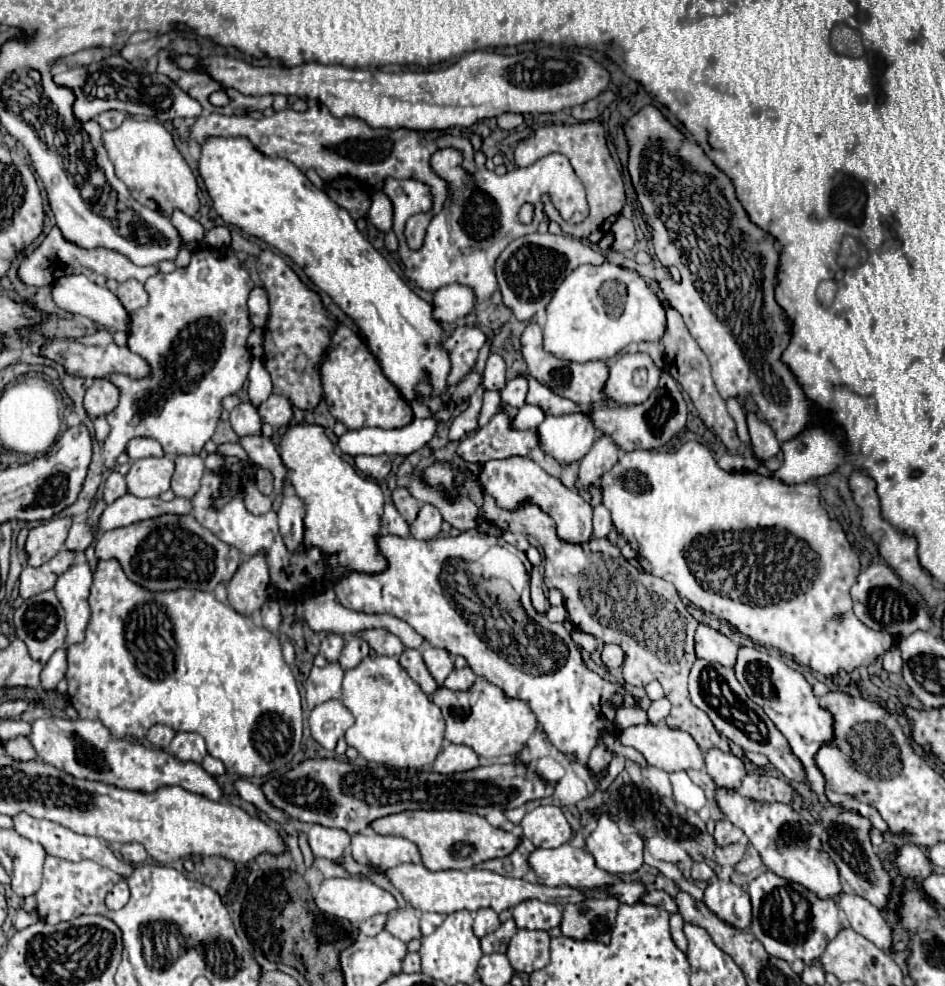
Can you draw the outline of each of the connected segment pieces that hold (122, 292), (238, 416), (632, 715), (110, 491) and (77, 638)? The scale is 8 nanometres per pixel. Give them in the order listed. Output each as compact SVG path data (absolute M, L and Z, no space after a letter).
M139 280L121 282L115 296L121 300L121 304L125 306L127 312L145 306L147 300L149 300L149 296L147 296L147 292L145 292L145 288L143 288L143 284Z
M243 400L239 406L235 406L231 410L229 420L231 420L231 426L237 432L237 436L259 434L261 432L261 416L249 400Z
M629 706L629 708L619 708L615 714L615 726L619 730L625 730L629 726L635 724L645 724L647 722L647 714L645 710L641 710L639 706Z
M113 470L107 480L105 480L105 488L103 488L103 498L107 504L111 504L113 500L117 500L119 496L127 494L127 484L125 484L125 476L119 474L117 470Z
M75 562L73 568L57 578L55 592L65 608L67 622L67 642L77 644L85 638L85 628L89 622L89 588L91 588L91 568L87 562Z

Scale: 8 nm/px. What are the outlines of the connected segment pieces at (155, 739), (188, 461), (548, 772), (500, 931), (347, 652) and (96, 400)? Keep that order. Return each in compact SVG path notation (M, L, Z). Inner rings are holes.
M155 724L155 726L147 732L147 740L149 740L153 746L165 750L165 748L169 748L169 744L171 744L171 740L173 740L175 734L177 734L177 732L175 732L171 726Z
M175 456L175 474L171 480L171 490L177 496L193 498L199 490L199 480L205 472L205 464L199 456Z
M547 756L547 758L541 758L541 760L535 764L535 768L537 768L537 774L543 776L545 780L549 780L551 784L559 782L559 780L565 776L563 764L557 762L555 758L549 758L549 756Z
M513 920L503 922L493 934L481 938L481 948L483 954L493 954L493 952L505 952L509 946L509 940L513 938L513 934L517 932L517 926Z
M349 636L347 644L343 648L343 654L339 658L339 666L343 670L355 668L367 654L369 654L369 644L365 644L365 640L361 640L359 636Z
M95 378L91 388L85 392L85 410L91 418L109 414L119 400L119 388L109 378Z

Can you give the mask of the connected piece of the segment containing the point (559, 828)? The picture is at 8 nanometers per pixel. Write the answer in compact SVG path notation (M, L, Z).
M539 806L521 820L523 836L537 848L559 848L571 840L573 830L559 806Z

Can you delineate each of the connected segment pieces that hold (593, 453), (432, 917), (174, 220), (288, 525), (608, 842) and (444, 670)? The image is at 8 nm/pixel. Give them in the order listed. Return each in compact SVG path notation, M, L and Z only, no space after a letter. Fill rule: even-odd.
M601 434L579 462L579 480L583 482L583 486L593 486L593 482L597 482L601 474L611 470L619 458L617 454L619 448L613 438Z
M423 912L423 914L421 914L421 934L423 934L423 936L429 936L441 922L443 922L443 916L441 916L441 914Z
M177 210L171 216L171 224L177 228L181 240L185 240L185 242L199 242L199 240L203 240L205 228L195 218L191 218L191 216L187 216L187 214Z
M285 494L279 508L279 530L289 550L295 550L303 540L303 518L305 518L305 502L293 494Z
M601 814L597 828L587 836L587 850L593 854L597 866L609 874L631 874L641 868L643 864L643 840L639 834L623 836L617 824L607 816Z
M427 648L423 652L423 658L425 658L425 664L429 668L429 672L433 674L433 678L437 680L439 686L443 686L445 678L449 676L449 672L453 672L455 668L455 660L453 656L443 650L443 648Z

